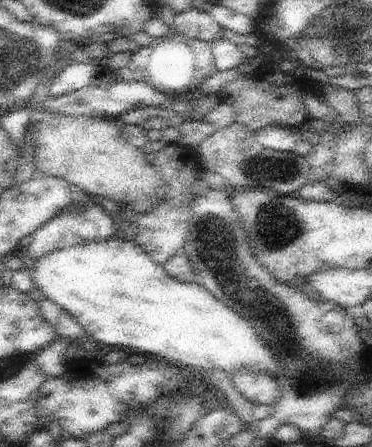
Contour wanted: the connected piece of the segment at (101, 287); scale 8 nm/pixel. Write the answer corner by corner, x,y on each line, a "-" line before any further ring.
122,237
87,242
49,252
39,258
29,271
32,282
46,299
58,304
73,316
87,332
88,338
104,346
128,346
154,359
180,364
207,375
212,369
232,371
266,371
279,377
279,357
255,333
251,324
222,304
204,286
172,278
134,241

